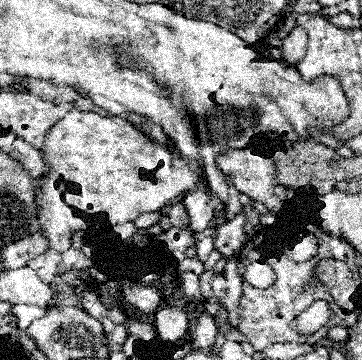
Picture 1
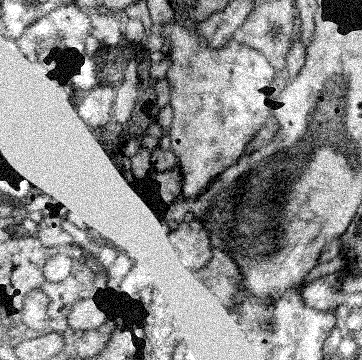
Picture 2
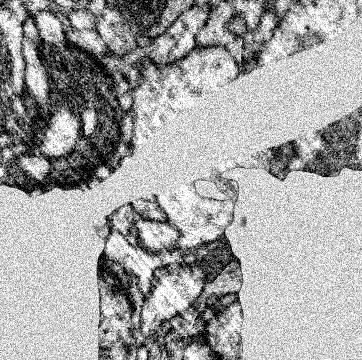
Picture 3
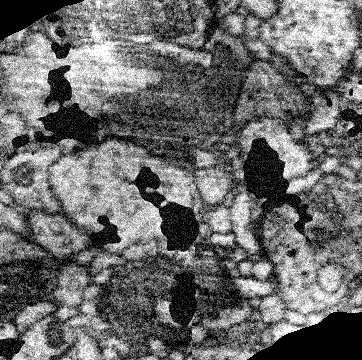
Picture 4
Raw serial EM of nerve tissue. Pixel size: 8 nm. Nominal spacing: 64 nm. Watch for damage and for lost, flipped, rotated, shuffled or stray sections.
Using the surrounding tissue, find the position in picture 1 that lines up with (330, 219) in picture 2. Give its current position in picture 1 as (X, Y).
(233, 55)

